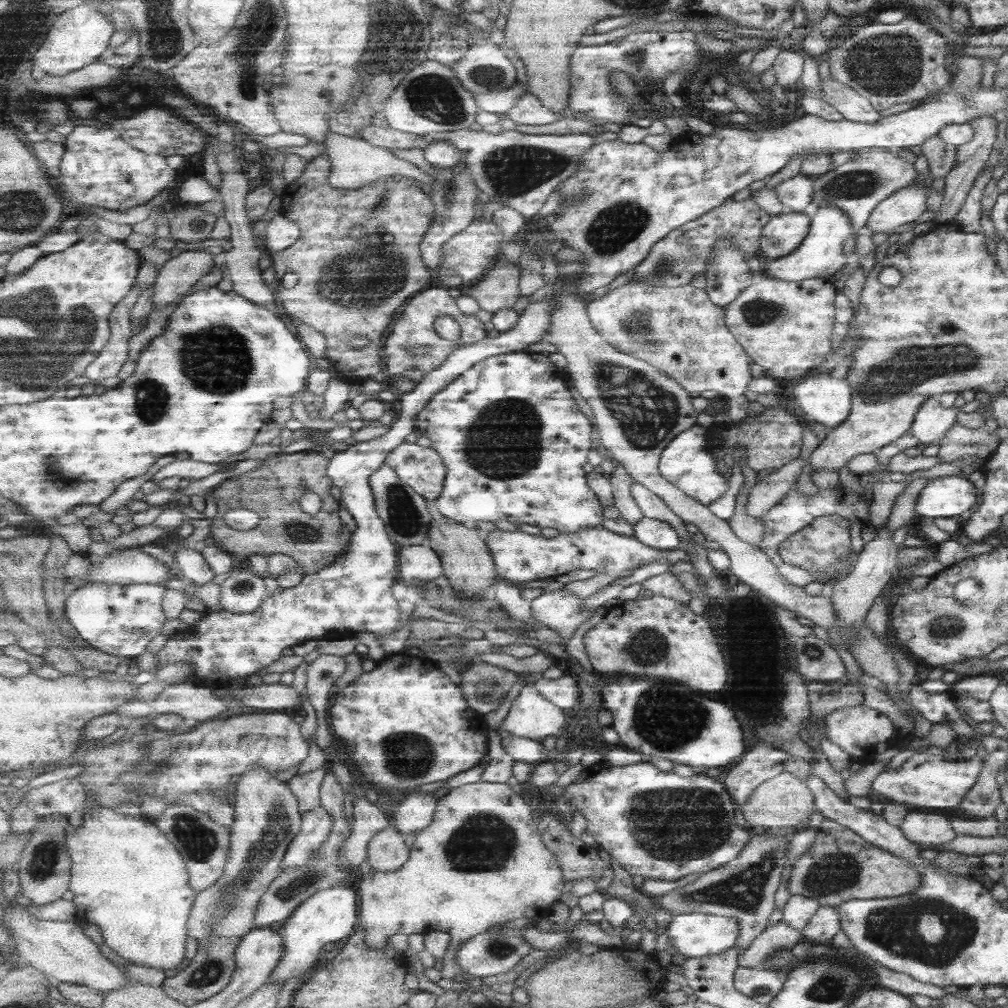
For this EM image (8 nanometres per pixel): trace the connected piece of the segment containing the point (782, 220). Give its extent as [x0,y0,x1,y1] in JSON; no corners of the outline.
[761,213,811,259]

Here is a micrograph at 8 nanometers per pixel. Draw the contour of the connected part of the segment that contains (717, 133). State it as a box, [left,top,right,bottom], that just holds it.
[547,85,1006,297]

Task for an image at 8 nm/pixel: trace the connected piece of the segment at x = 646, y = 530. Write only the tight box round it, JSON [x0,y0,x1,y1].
[634,517,681,549]

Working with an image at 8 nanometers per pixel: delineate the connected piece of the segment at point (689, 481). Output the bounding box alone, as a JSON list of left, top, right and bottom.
[658,425,729,506]

